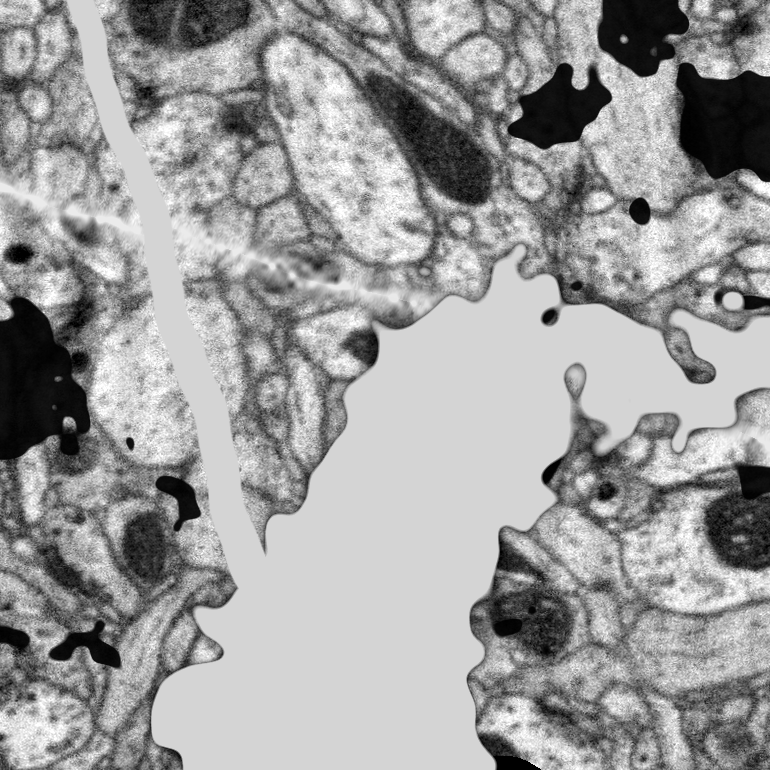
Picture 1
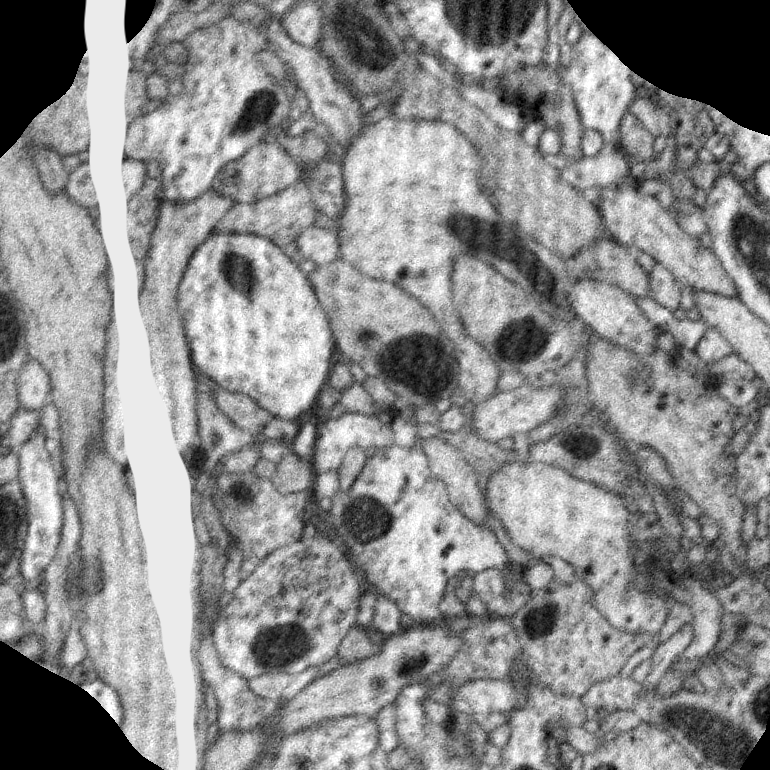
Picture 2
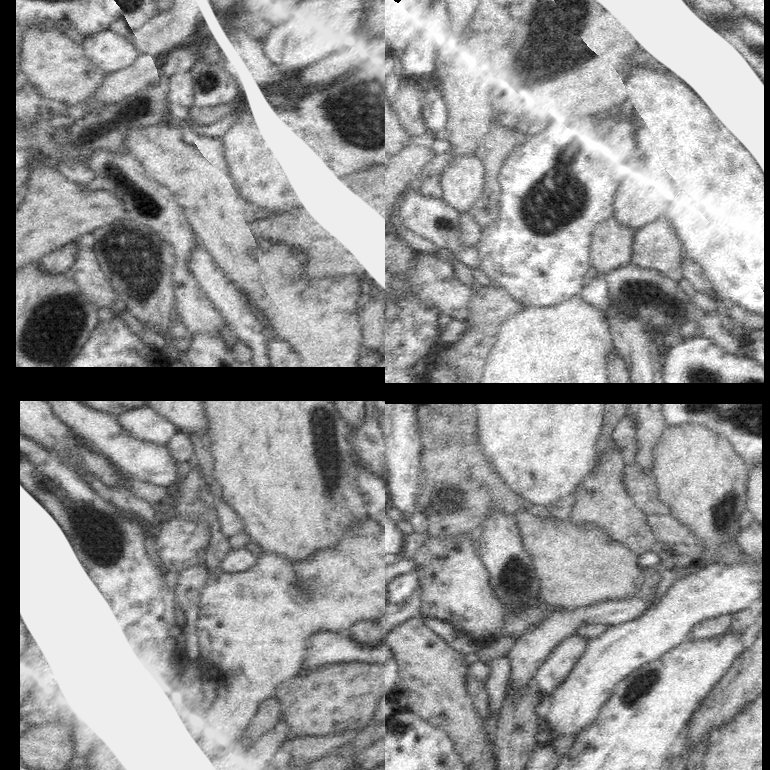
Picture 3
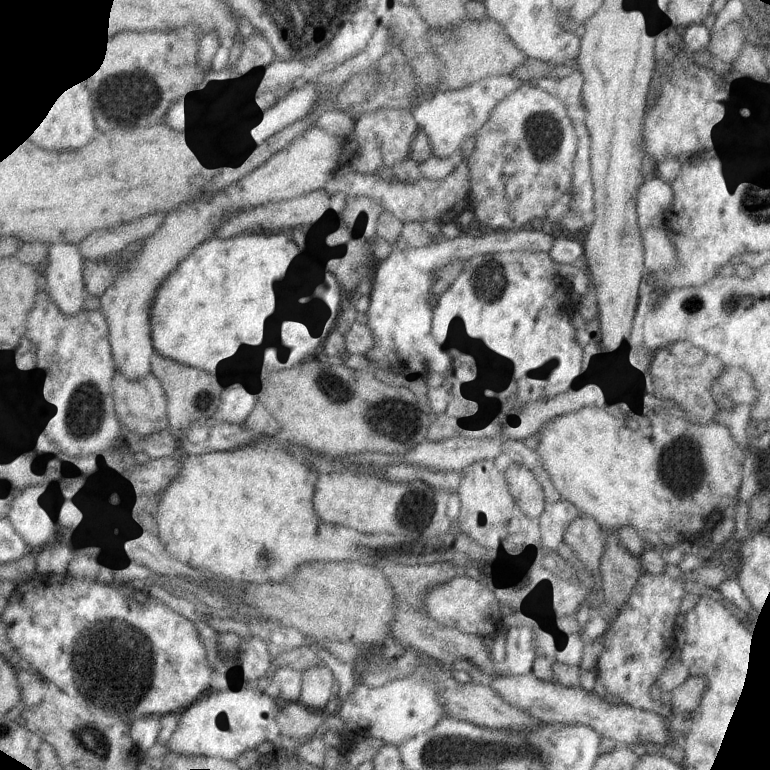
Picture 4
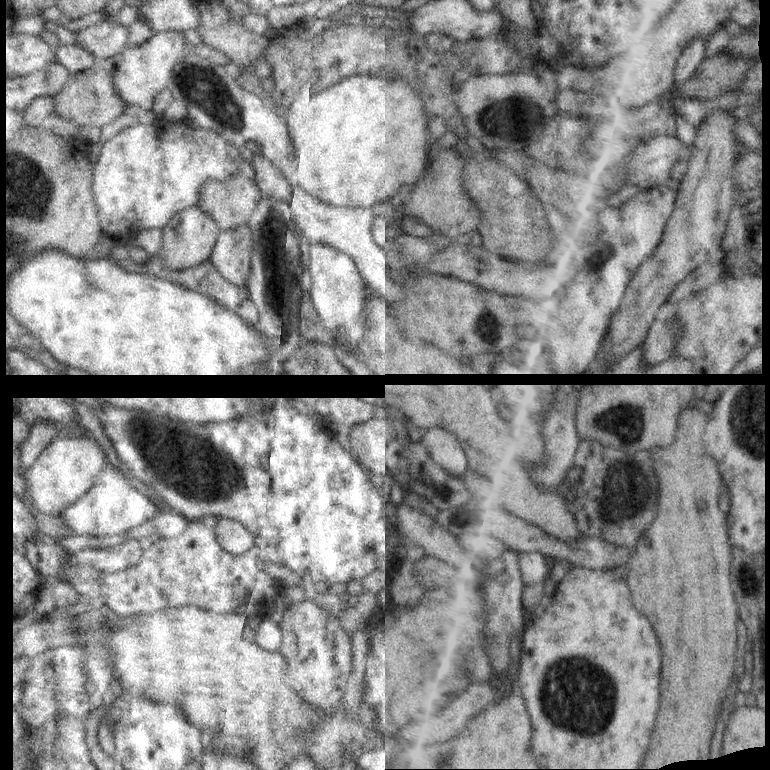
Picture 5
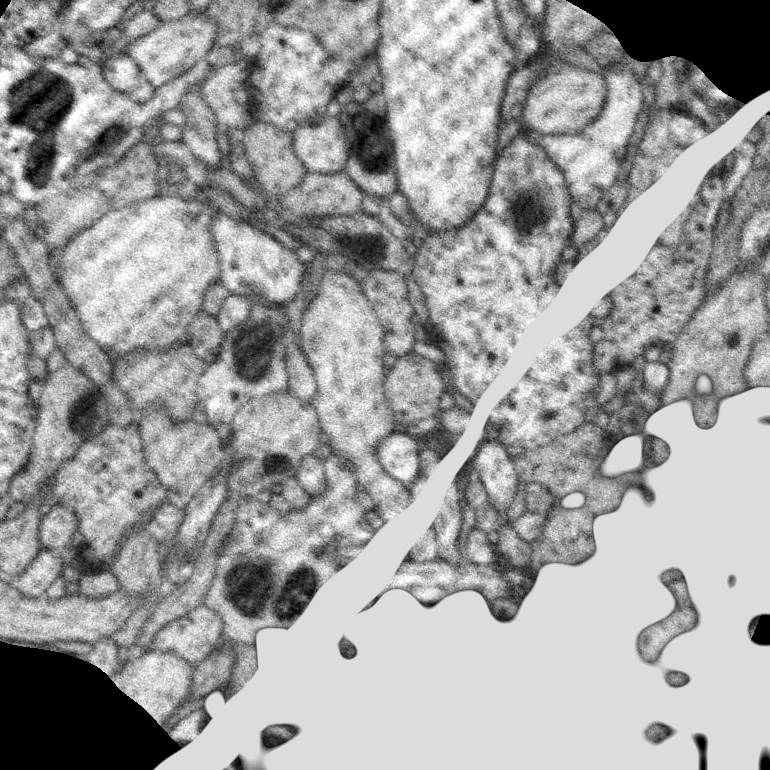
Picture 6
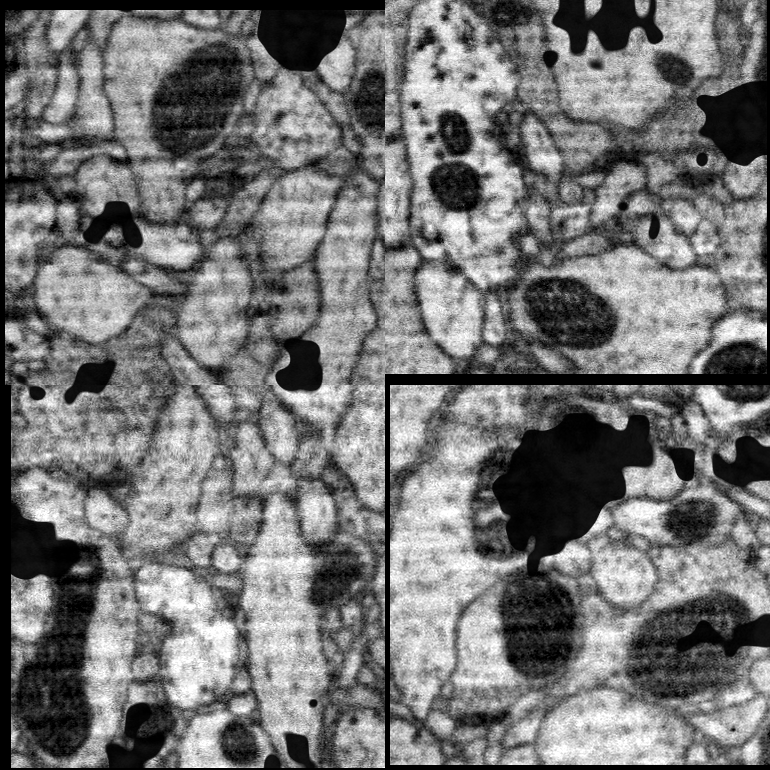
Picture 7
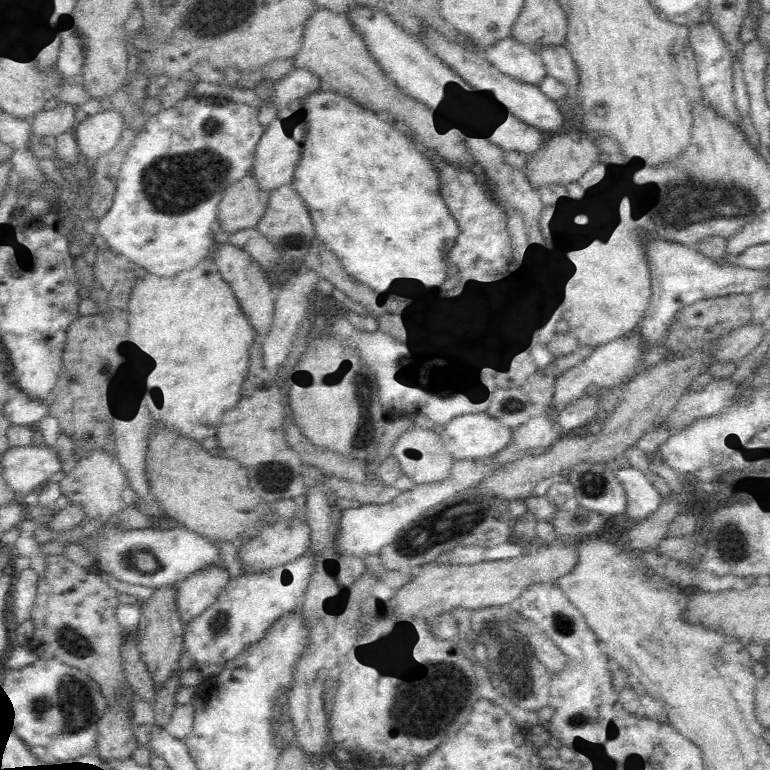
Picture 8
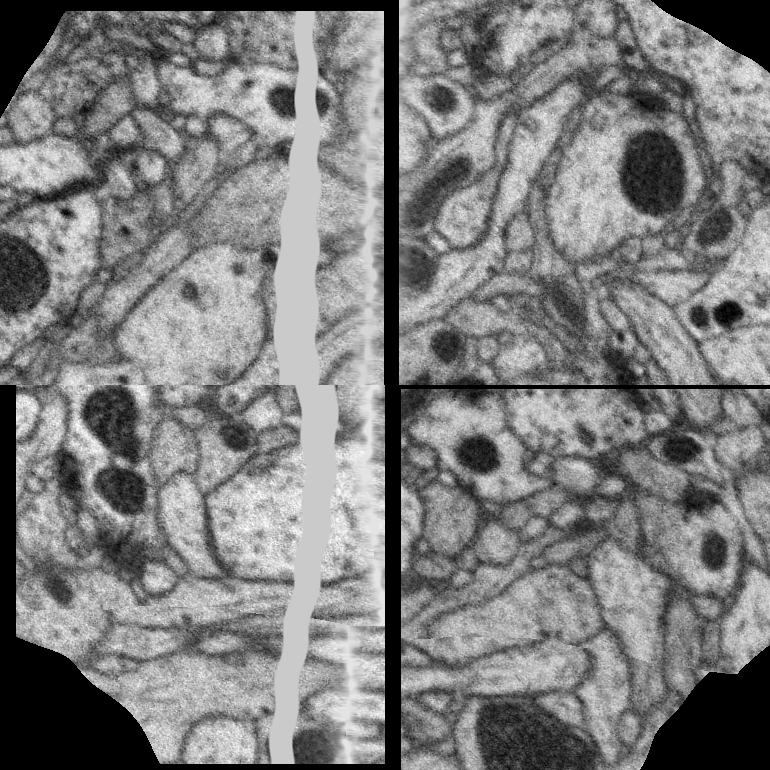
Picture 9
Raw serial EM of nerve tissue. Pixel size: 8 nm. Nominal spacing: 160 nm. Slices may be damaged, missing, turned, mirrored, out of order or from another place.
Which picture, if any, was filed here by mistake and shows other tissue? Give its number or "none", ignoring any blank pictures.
7

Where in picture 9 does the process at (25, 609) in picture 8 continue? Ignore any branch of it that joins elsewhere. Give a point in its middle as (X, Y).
(212, 43)

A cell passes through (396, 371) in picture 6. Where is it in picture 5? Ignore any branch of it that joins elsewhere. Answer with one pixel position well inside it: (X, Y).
(379, 445)

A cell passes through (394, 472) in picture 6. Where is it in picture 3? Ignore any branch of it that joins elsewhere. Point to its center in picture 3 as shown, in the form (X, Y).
(110, 51)

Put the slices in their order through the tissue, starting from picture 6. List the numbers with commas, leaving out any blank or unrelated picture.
6, 5, 1, 3, 8, 9, 4, 2

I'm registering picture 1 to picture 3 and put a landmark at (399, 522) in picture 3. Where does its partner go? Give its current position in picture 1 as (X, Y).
(27, 476)

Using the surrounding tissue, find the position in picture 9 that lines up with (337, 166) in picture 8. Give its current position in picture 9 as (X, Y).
(230, 517)

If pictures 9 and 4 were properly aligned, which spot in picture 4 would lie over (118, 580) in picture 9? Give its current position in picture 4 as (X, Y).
(37, 341)

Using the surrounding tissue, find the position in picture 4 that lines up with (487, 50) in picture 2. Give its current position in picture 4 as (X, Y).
(147, 632)

